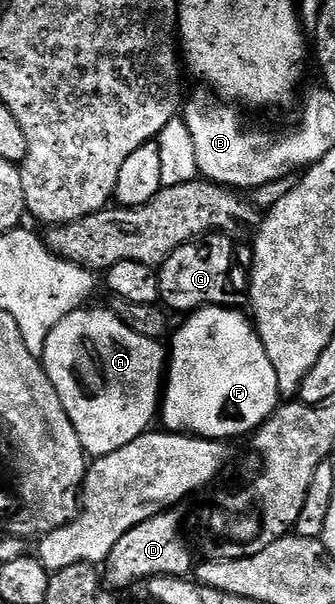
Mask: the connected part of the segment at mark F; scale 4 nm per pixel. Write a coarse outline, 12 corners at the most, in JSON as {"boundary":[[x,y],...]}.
{"boundary":[[197,308],[171,333],[167,431],[232,442],[280,407],[255,323]]}

